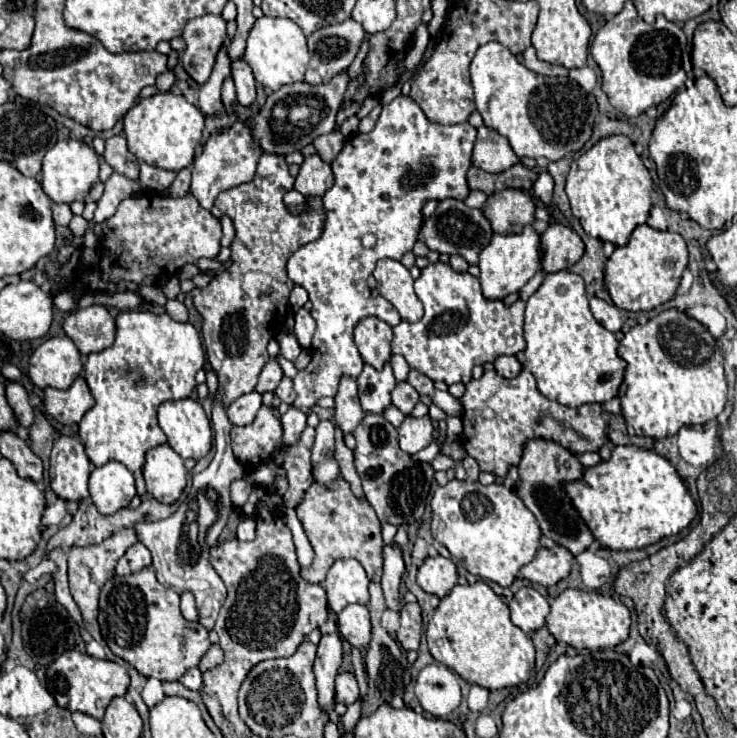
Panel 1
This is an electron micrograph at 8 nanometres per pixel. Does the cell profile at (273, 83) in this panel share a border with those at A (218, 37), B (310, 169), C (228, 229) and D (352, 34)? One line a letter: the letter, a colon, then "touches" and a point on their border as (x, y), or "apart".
A: apart
B: apart
C: apart
D: touches (309, 57)

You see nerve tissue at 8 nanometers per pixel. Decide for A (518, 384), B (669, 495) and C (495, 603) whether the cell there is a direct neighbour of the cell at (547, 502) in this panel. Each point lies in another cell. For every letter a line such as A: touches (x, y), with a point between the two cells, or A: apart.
A: touches (547, 440)
B: touches (575, 507)
C: apart

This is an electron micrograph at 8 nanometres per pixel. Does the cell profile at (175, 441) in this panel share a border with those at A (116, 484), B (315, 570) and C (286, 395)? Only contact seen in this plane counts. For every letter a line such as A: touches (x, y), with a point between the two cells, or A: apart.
A: apart
B: apart
C: apart

